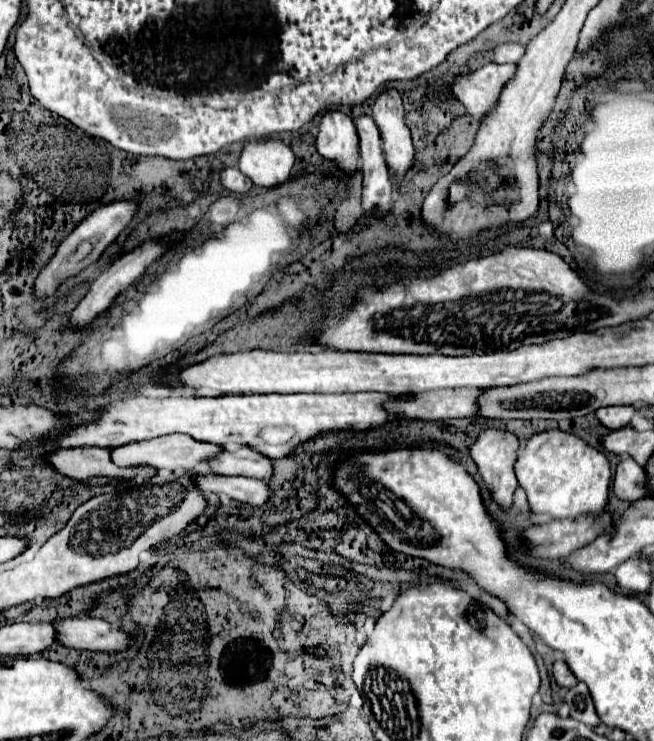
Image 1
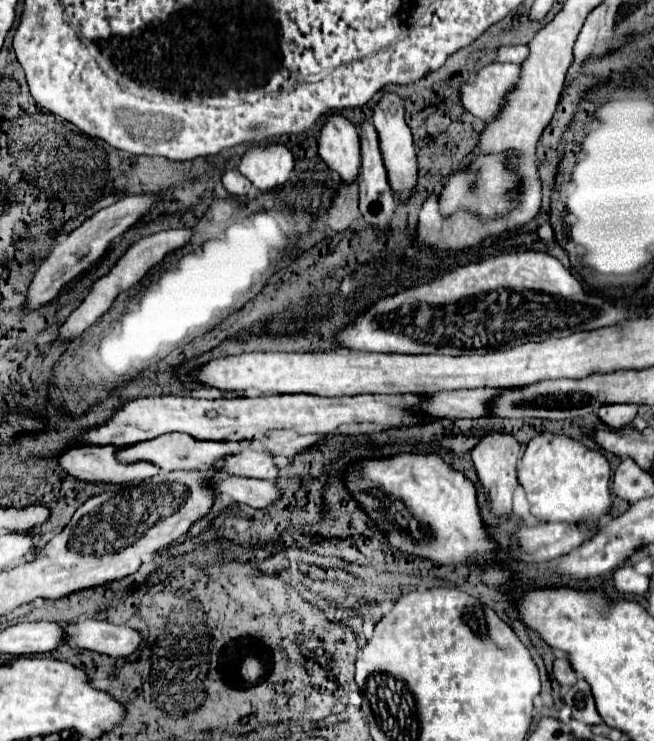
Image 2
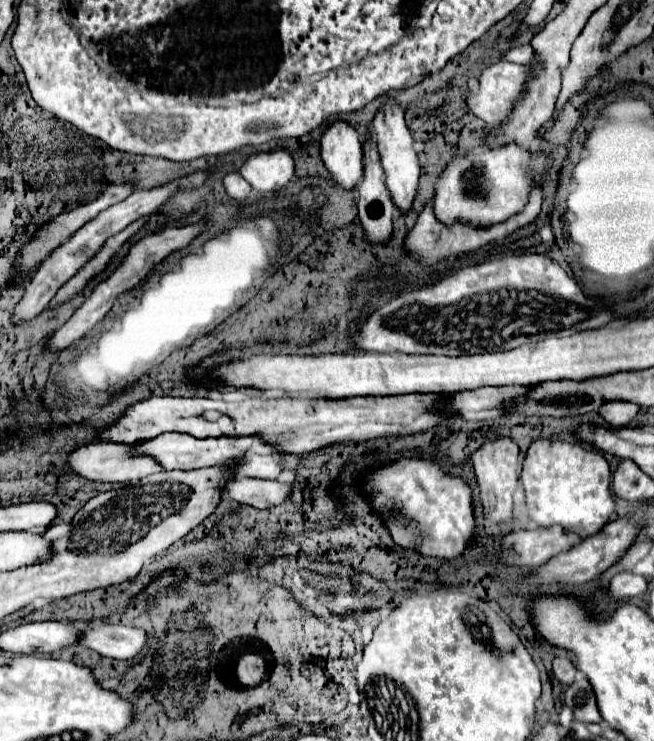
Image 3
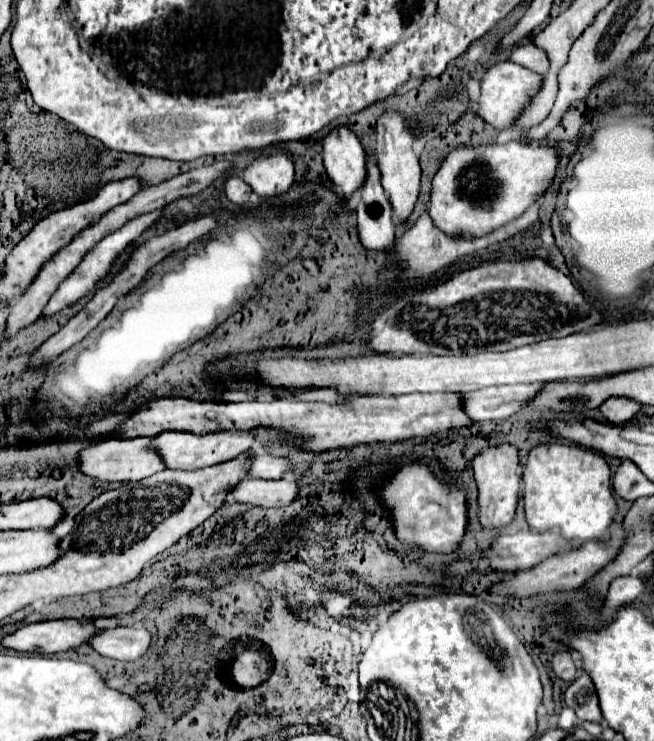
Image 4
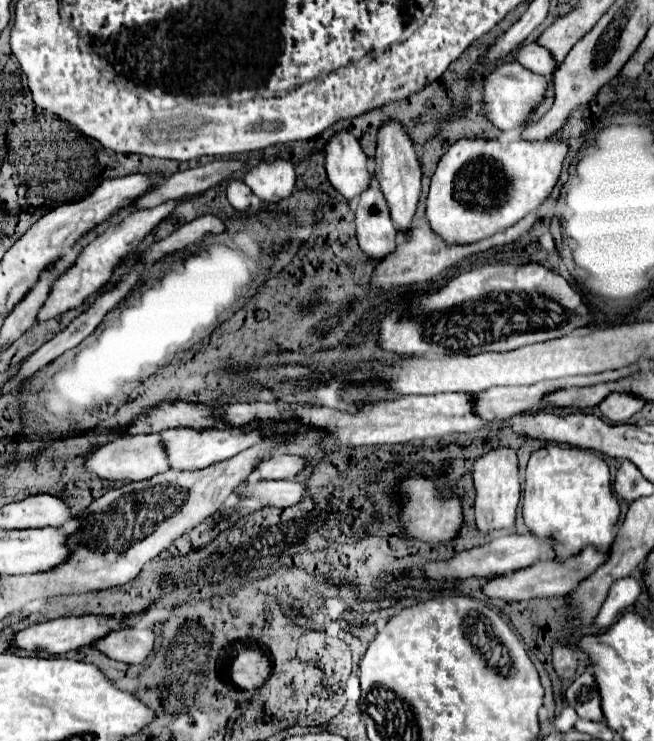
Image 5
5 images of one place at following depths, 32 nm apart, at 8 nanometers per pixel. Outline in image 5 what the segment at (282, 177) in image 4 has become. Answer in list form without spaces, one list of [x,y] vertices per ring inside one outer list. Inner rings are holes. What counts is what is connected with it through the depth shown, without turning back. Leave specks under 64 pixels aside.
[[[276,158],[276,160],[262,160],[260,164],[248,168],[242,180],[252,188],[252,192],[260,200],[278,202],[292,194],[296,174],[292,162]]]

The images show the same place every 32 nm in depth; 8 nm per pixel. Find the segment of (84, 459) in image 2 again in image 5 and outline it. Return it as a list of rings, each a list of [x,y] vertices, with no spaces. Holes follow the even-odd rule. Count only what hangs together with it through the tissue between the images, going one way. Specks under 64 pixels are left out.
[[[140,434],[140,436],[124,436],[110,440],[86,454],[84,468],[98,478],[104,480],[146,480],[154,474],[168,470],[168,460],[164,456],[164,448],[160,448],[160,434]]]

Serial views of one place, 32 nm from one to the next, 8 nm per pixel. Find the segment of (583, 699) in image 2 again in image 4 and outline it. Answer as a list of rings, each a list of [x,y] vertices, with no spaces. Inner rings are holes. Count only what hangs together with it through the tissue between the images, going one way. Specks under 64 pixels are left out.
[[[582,674],[568,686],[568,690],[564,692],[564,702],[576,712],[578,720],[602,722],[602,712],[598,708],[598,696],[596,696],[594,684],[588,674]]]

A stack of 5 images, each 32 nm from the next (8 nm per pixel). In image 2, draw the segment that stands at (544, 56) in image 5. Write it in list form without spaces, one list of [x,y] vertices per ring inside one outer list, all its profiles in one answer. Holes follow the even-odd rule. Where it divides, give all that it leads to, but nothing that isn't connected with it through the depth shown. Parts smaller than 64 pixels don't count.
[[[500,46],[496,60],[498,62],[516,62],[516,64],[520,64],[520,60],[524,60],[524,56],[528,56],[526,46]]]

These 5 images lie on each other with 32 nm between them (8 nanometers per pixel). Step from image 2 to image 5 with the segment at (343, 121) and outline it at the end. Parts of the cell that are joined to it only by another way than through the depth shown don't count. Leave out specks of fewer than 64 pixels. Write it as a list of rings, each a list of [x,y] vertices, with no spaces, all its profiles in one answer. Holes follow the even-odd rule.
[[[344,130],[330,136],[324,146],[324,154],[328,178],[346,200],[352,200],[368,188],[368,156],[350,132]]]

